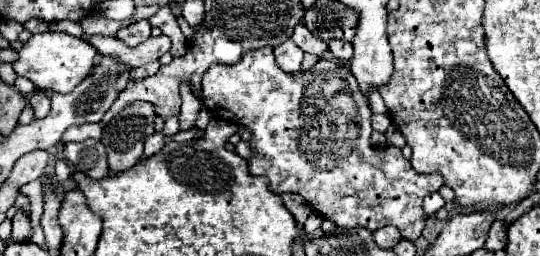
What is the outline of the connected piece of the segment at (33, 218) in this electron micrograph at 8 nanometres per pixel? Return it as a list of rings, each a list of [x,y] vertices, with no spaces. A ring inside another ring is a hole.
[[[40,180],[30,182],[26,186],[20,188],[22,194],[26,194],[30,198],[30,224],[32,224],[32,238],[44,238],[42,226],[40,226],[40,218],[42,218],[42,186]]]

